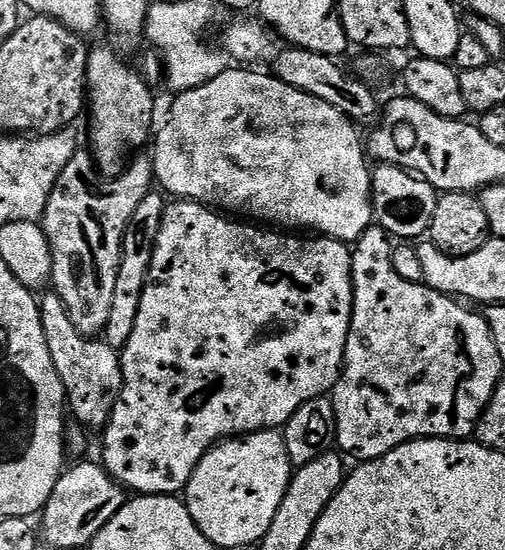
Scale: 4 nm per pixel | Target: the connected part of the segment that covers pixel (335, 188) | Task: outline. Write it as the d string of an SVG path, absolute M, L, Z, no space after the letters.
M229 67L222 75L218 75L218 79L210 79L210 83L202 83L202 87L194 87L185 93L175 94L176 102L169 107L168 118L165 119L164 126L160 130L158 130L159 128L155 130L154 144L151 146L153 149L152 153L150 152L150 160L155 184L172 199L198 201L201 205L207 205L228 215L239 215L241 218L251 219L256 223L283 227L288 231L313 229L311 231L313 234L331 237L334 241L354 243L374 221L372 216L372 173L370 168L368 169L369 162L366 160L366 149L362 144L362 137L356 134L357 126L349 121L346 115L342 115L342 111L330 107L330 103L322 103L322 99L314 99L310 95L282 83L276 76L268 74L267 77L266 74L260 72L264 71L253 71L248 67Z

